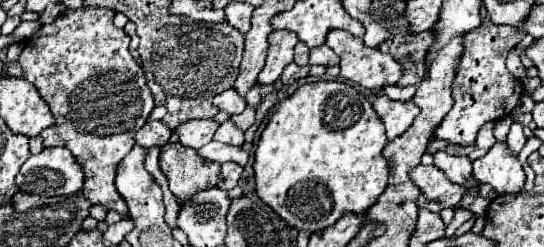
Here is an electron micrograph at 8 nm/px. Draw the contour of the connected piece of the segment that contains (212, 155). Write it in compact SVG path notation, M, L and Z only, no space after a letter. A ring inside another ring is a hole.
M210 141L208 145L200 147L198 149L198 155L208 159L208 161L218 161L218 163L226 163L226 161L234 161L238 165L246 165L248 161L248 153L242 151L240 147L234 147L234 145L224 145L224 143L216 143L216 141Z

